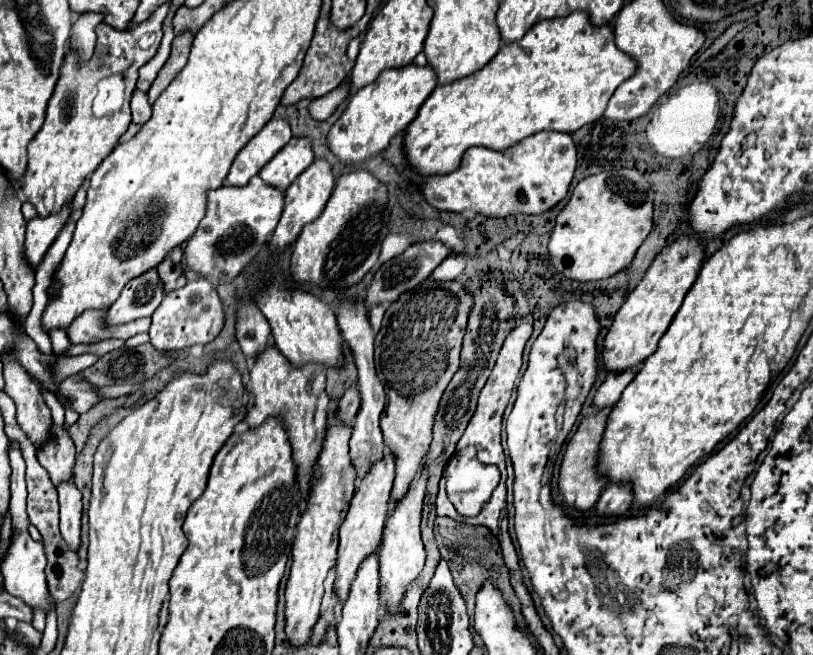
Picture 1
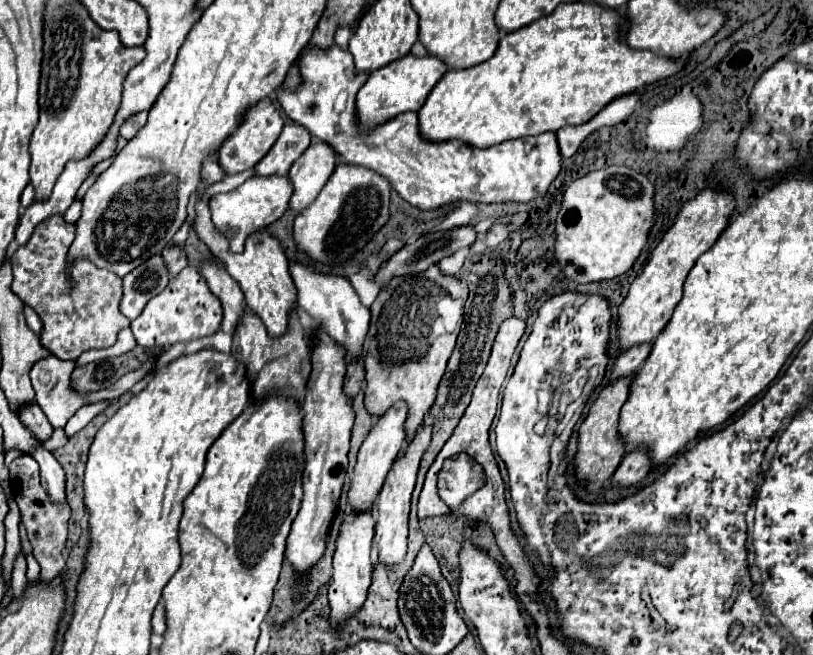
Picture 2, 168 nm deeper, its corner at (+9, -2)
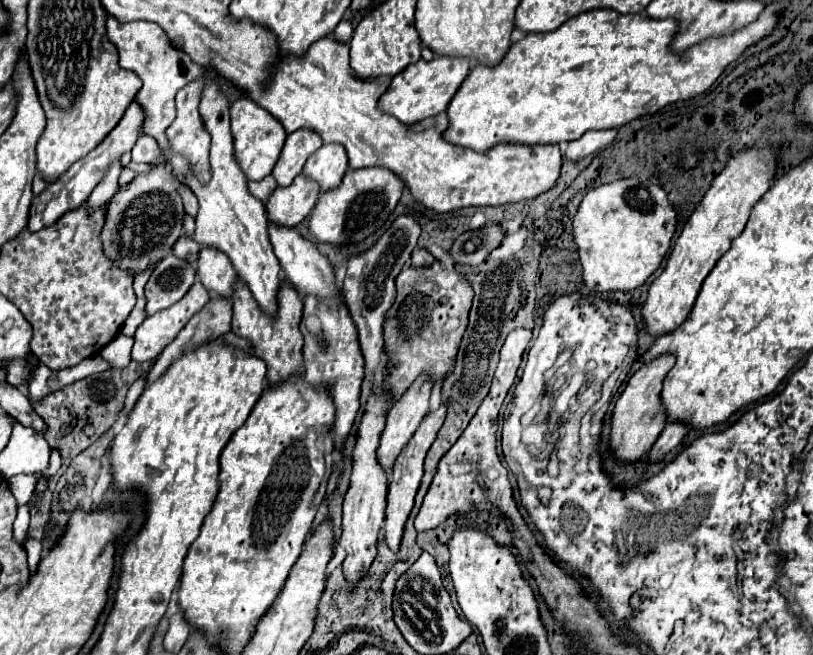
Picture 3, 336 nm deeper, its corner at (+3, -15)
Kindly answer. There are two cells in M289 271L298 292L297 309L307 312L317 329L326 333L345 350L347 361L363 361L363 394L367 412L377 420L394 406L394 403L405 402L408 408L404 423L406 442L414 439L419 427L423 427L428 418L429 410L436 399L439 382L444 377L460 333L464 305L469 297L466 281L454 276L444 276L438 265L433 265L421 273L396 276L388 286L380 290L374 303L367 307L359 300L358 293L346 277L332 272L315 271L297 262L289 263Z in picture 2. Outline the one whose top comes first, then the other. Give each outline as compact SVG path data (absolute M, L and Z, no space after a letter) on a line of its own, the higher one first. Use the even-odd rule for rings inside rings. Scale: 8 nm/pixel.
M289 263L289 271L296 290L298 292L297 309L307 312L319 331L323 331L328 337L339 344L347 354L347 361L363 361L363 343L368 334L371 321L370 309L359 300L358 293L354 290L348 278L332 272L319 272L304 266L302 263Z
M433 265L421 273L396 276L388 286L380 290L374 303L369 307L371 321L363 343L365 407L367 412L377 420L394 406L394 403L405 402L408 408L404 423L406 442L414 439L419 427L423 427L429 410L434 404L439 382L444 377L447 363L453 354L457 336L460 333L464 305L468 297L469 288L466 281L454 276L444 276L438 269L438 265Z

